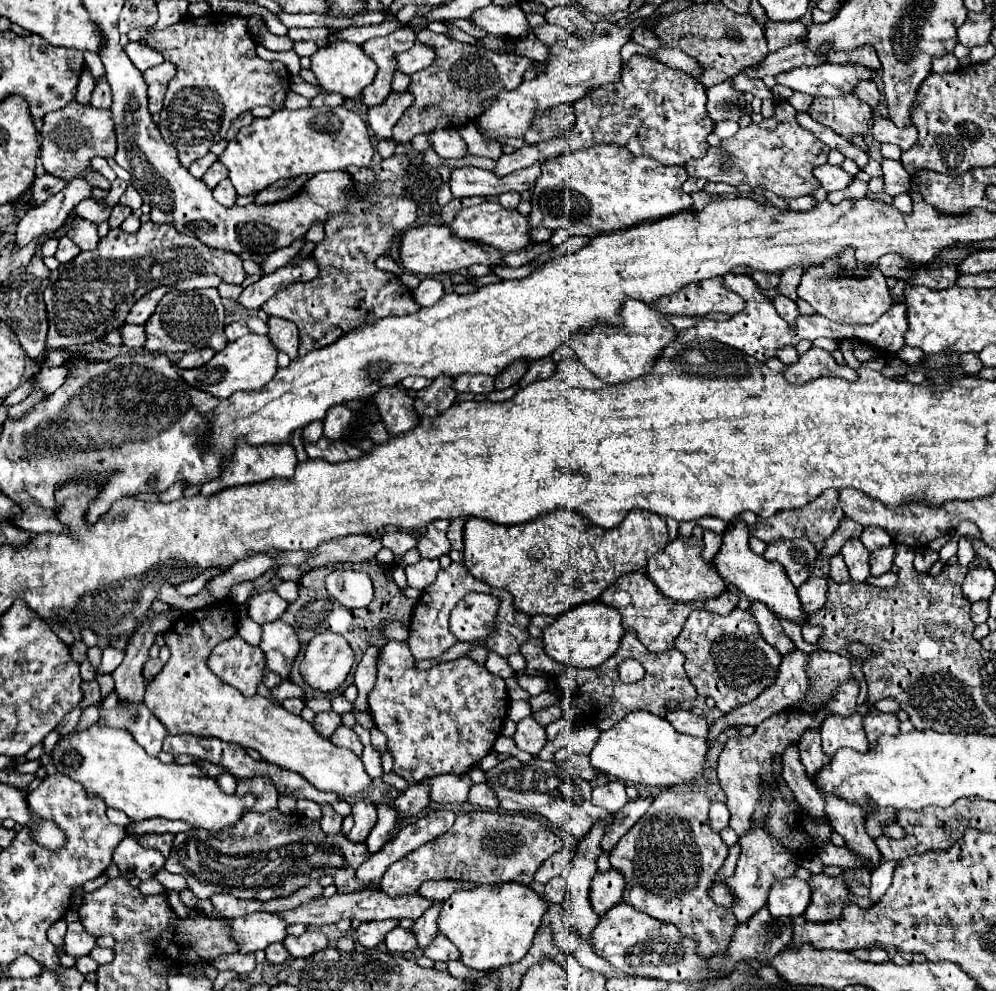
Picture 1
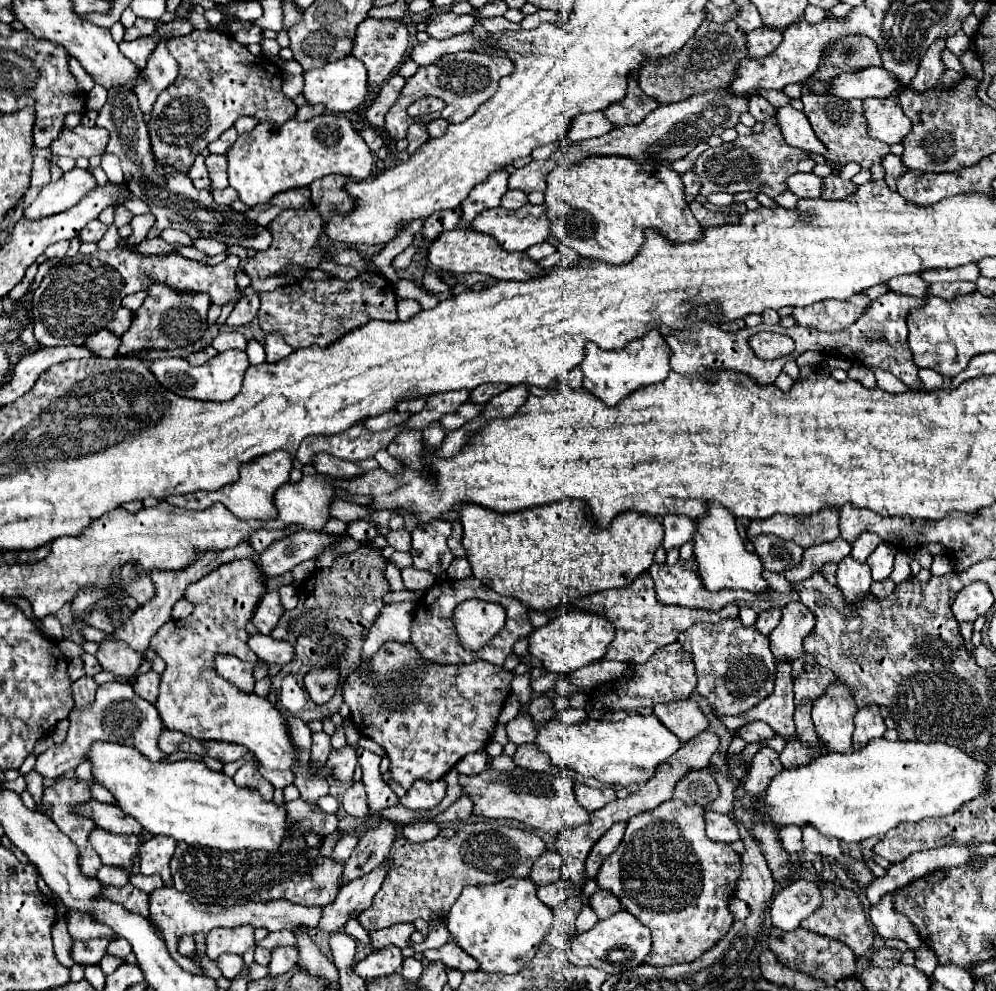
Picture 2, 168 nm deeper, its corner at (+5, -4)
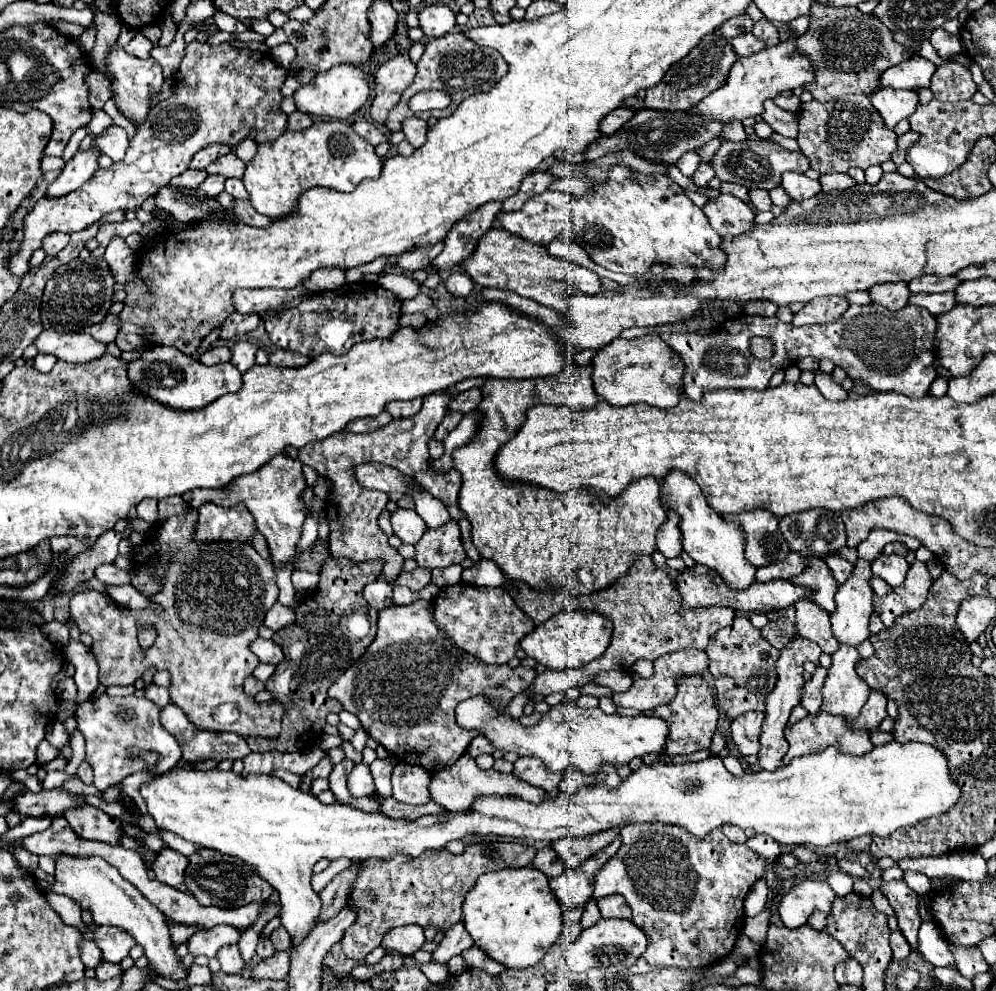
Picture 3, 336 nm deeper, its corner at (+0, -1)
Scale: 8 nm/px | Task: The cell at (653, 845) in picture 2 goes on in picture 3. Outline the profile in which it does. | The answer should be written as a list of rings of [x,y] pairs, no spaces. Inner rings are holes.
[[[629,823],[621,829],[621,839],[623,845],[619,847],[619,853],[611,857],[611,861],[607,861],[595,877],[593,899],[601,899],[613,893],[623,895],[633,909],[633,923],[639,925],[647,935],[647,951],[629,971],[647,973],[669,965],[705,967],[727,957],[743,929],[743,901],[751,885],[759,877],[763,877],[765,861],[745,845],[735,845],[727,841],[727,837],[719,829],[713,829],[705,837],[695,837],[679,825]]]

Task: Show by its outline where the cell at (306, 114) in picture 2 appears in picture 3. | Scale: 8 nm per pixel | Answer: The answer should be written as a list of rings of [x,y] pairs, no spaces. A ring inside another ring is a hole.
[[[295,111],[295,113],[289,115],[287,129],[289,129],[289,131],[303,131],[303,129],[311,127],[311,123],[313,123],[313,117],[311,117],[309,113],[299,113],[299,111]]]

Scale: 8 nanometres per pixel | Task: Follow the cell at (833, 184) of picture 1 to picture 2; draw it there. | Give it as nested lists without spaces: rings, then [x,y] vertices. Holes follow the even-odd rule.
[[[794,174],[786,180],[786,188],[798,198],[820,198],[822,178],[818,178],[816,174]]]

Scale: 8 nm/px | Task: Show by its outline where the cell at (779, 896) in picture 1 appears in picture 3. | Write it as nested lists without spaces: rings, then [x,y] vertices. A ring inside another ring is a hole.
[[[805,879],[795,883],[779,901],[779,917],[785,927],[797,929],[807,923],[815,911],[829,913],[835,893],[827,881]]]

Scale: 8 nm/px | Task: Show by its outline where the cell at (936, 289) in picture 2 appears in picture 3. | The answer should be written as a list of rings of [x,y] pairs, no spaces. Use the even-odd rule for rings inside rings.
[[[947,291],[947,293],[915,293],[911,297],[909,305],[917,305],[917,307],[927,309],[933,315],[939,315],[939,313],[953,309],[957,305],[957,301],[955,301],[953,291]]]

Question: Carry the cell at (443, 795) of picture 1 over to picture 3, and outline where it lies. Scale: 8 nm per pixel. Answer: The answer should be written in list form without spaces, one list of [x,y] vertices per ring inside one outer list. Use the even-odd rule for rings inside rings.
[[[399,761],[393,769],[393,795],[401,803],[423,805],[431,801],[429,785],[431,773],[419,765],[407,765]]]

